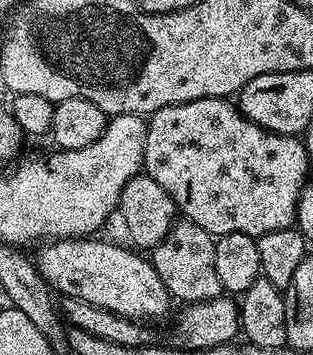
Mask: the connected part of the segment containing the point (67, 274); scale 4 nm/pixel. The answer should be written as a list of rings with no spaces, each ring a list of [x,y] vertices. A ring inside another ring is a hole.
[[[91,236],[67,237],[49,240],[38,256],[38,268],[48,284],[61,298],[82,300],[86,304],[118,316],[133,319],[164,317],[168,313],[170,294],[162,283],[155,264],[131,248],[123,249],[120,243],[94,241]],[[116,244],[116,245],[111,245]],[[136,252],[136,253],[131,253]]]

